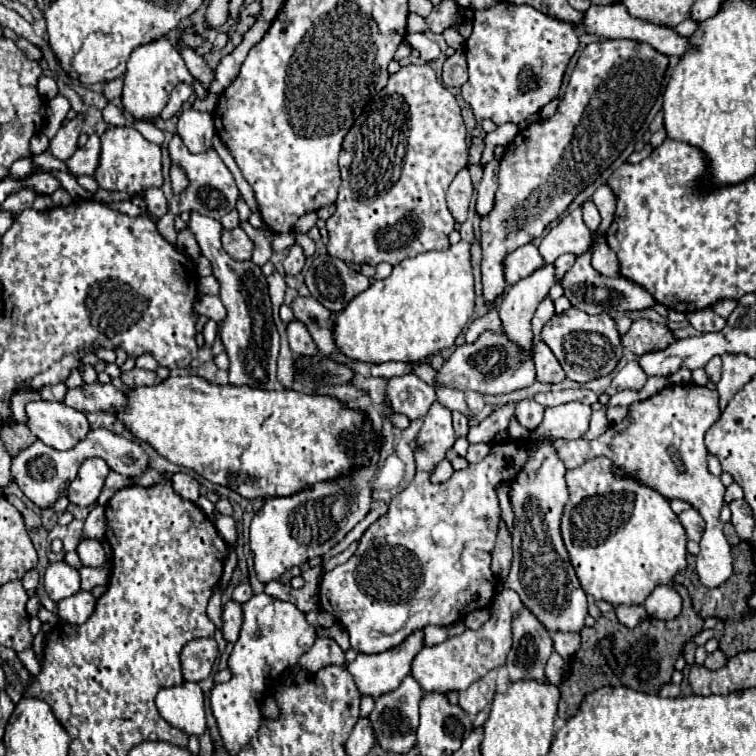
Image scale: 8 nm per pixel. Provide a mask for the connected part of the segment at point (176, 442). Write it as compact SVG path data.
M189 374L189 376L169 376L167 380L155 384L155 386L145 386L145 388L129 388L125 392L127 396L127 404L125 408L115 412L115 418L141 442L147 442L149 446L153 446L163 458L167 458L169 462L177 464L177 466L185 466L195 470L199 476L207 478L209 482L221 484L221 486L229 486L231 490L239 492L243 498L271 498L271 496L291 496L295 492L299 492L305 486L323 482L323 480L331 480L347 470L351 470L355 464L363 466L367 462L371 462L371 458L377 456L377 450L381 448L381 434L373 428L371 420L367 416L361 416L359 410L347 408L343 402L331 398L331 396L317 396L317 394L303 394L303 392L295 392L295 390L261 390L261 388L249 388L249 386L217 386L207 382L201 376Z

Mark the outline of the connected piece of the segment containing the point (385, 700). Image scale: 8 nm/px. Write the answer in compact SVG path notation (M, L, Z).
M407 676L397 690L387 692L387 694L377 698L375 708L369 714L369 718L373 722L377 742L383 748L387 748L395 754L403 754L415 746L415 732L417 732L417 724L419 724L419 702L421 702L421 698L423 698L423 690L413 676Z

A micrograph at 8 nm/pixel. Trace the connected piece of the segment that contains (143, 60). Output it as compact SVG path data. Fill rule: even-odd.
M161 38L161 40L155 40L151 44L145 44L145 46L139 46L137 50L133 50L133 54L129 56L127 72L125 72L123 80L125 80L123 96L121 96L123 108L137 120L157 118L161 114L161 110L165 108L165 104L169 102L171 90L180 82L189 82L193 86L194 93L200 99L207 94L202 84L187 70L181 54L177 52L177 48L173 48L169 38Z

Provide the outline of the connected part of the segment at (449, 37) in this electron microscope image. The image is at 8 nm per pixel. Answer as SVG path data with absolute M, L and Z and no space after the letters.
M447 28L447 30L443 32L443 38L445 38L447 46L451 46L451 48L455 48L455 50L463 50L463 48L465 48L465 38L463 38L455 28Z

